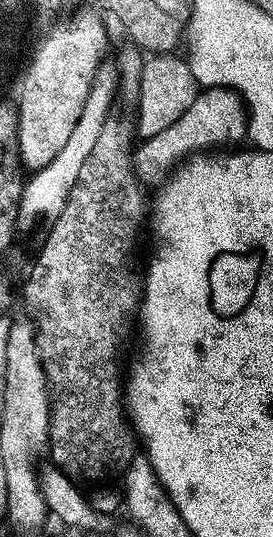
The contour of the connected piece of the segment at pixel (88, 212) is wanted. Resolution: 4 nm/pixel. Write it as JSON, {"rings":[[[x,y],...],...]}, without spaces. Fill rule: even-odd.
{"rings":[[[126,44],[119,52],[116,61],[117,97],[113,109],[107,116],[95,148],[81,165],[63,211],[53,219],[51,226],[54,227],[46,234],[46,243],[26,278],[26,287],[20,290],[21,297],[22,294],[26,297],[27,308],[34,310],[34,335],[50,389],[49,461],[64,472],[64,476],[79,484],[106,482],[109,478],[121,479],[140,450],[139,439],[130,425],[124,405],[123,379],[108,360],[112,354],[117,354],[114,350],[116,344],[110,342],[124,342],[122,326],[128,325],[133,318],[135,321],[144,297],[143,279],[139,271],[137,274],[130,267],[130,249],[138,238],[138,229],[141,226],[143,229],[144,215],[148,210],[147,199],[146,202],[142,199],[144,192],[132,165],[143,63],[143,51],[133,44]]]}

